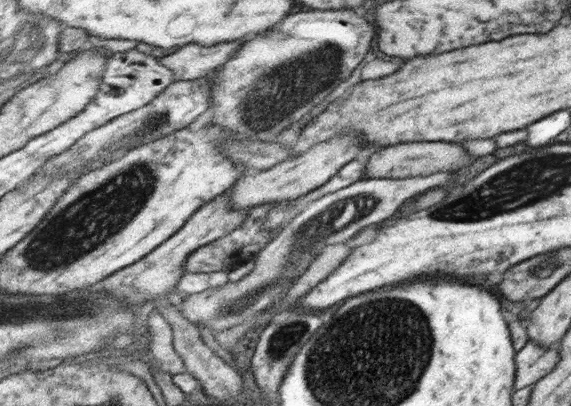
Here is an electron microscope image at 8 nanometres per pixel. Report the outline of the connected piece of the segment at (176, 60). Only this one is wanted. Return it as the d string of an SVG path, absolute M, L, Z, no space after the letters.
M244 38L232 42L219 42L212 46L188 43L158 58L158 61L173 71L173 82L179 79L194 80L208 76L217 66L228 61L243 42Z

